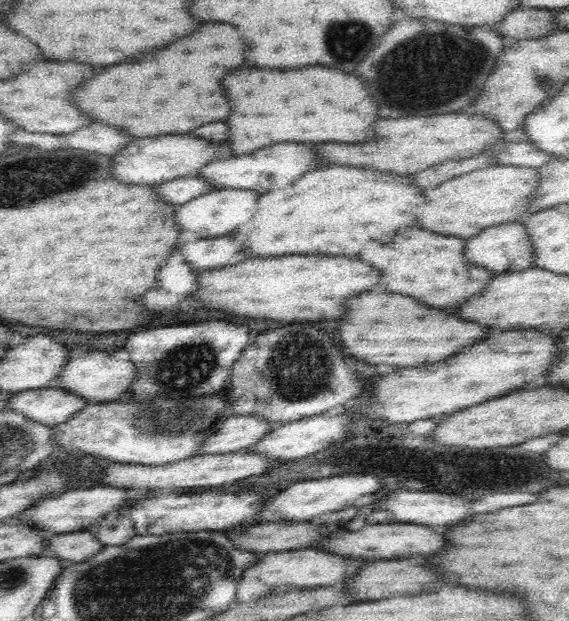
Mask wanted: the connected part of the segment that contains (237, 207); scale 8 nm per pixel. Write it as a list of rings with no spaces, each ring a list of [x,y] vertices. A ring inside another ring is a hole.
[[[222,189],[198,196],[184,205],[176,206],[175,220],[184,232],[194,232],[200,239],[229,235],[236,228],[248,223],[255,215],[258,192],[251,190]]]

